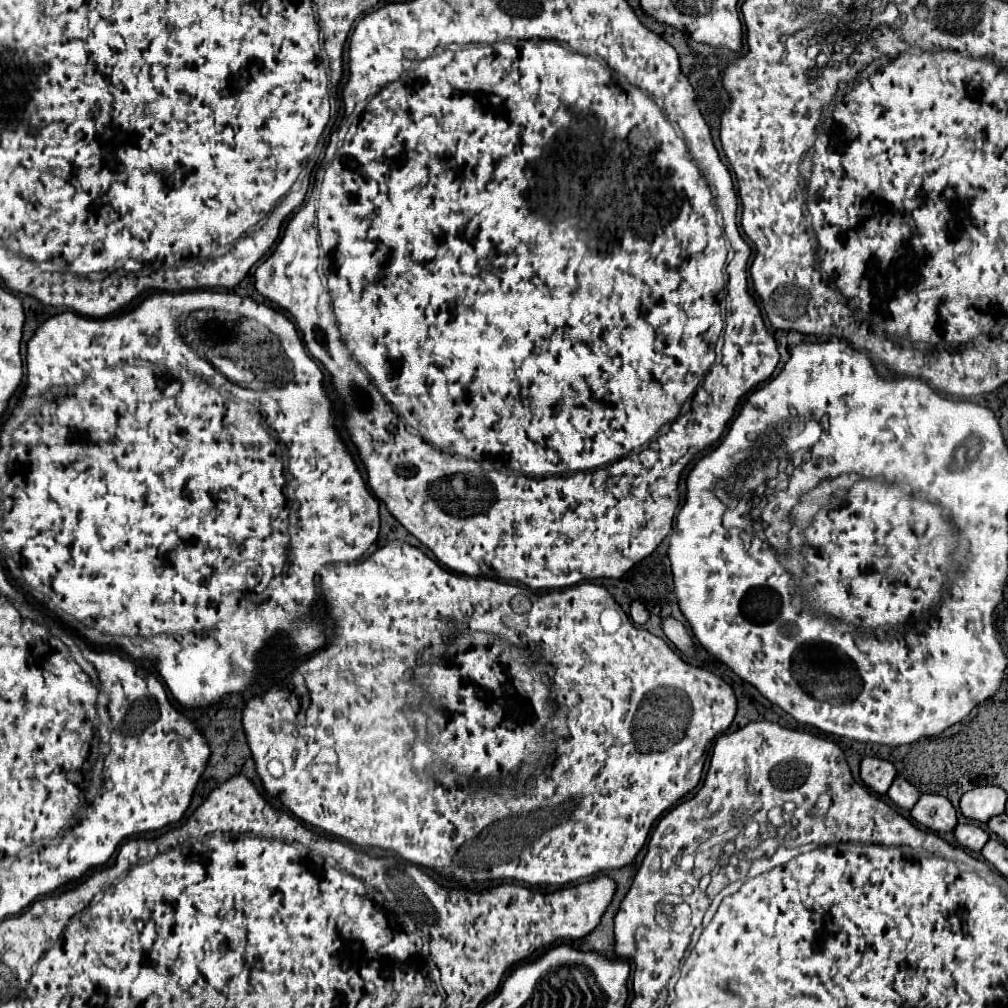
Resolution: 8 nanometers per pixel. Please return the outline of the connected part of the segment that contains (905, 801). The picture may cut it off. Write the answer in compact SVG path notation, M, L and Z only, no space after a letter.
M896 777L894 783L892 783L892 787L888 789L888 797L890 797L898 807L910 811L910 809L914 807L914 801L918 801L920 793L918 793L916 787L910 785L906 779Z

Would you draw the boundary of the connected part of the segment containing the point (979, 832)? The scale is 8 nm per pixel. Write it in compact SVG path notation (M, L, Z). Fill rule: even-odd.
M972 823L956 825L954 837L956 837L956 841L958 841L962 847L966 847L966 849L970 849L970 851L980 851L982 845L988 841L988 833L986 833L982 827L972 825Z

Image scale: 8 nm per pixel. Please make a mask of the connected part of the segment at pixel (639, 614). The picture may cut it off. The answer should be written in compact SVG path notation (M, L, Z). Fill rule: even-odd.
M632 601L630 603L630 619L634 623L638 623L638 625L642 625L642 623L648 621L648 611L644 609L644 605L640 601Z

